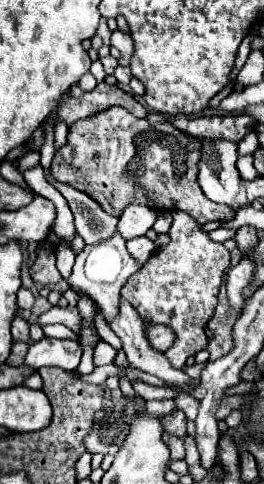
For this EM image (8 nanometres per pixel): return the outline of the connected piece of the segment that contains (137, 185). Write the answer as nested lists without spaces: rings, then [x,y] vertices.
[[[114,106],[94,118],[86,118],[86,122],[78,122],[74,130],[68,130],[66,146],[52,160],[52,176],[64,184],[70,184],[90,198],[94,198],[108,214],[120,216],[124,206],[138,202],[146,204],[158,212],[164,210],[182,210],[188,212],[198,224],[234,220],[236,212],[226,204],[210,202],[198,184],[198,162],[202,158],[202,142],[190,138],[188,134],[176,130],[170,122],[150,124],[148,120],[140,120],[128,110]]]

